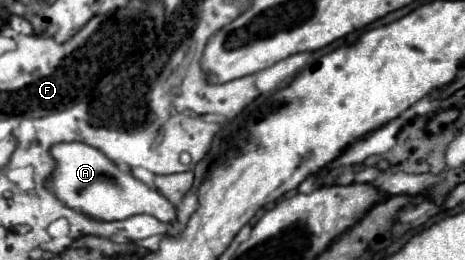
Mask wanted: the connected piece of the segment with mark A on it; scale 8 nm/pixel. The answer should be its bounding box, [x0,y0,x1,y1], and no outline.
[48,142,176,224]

